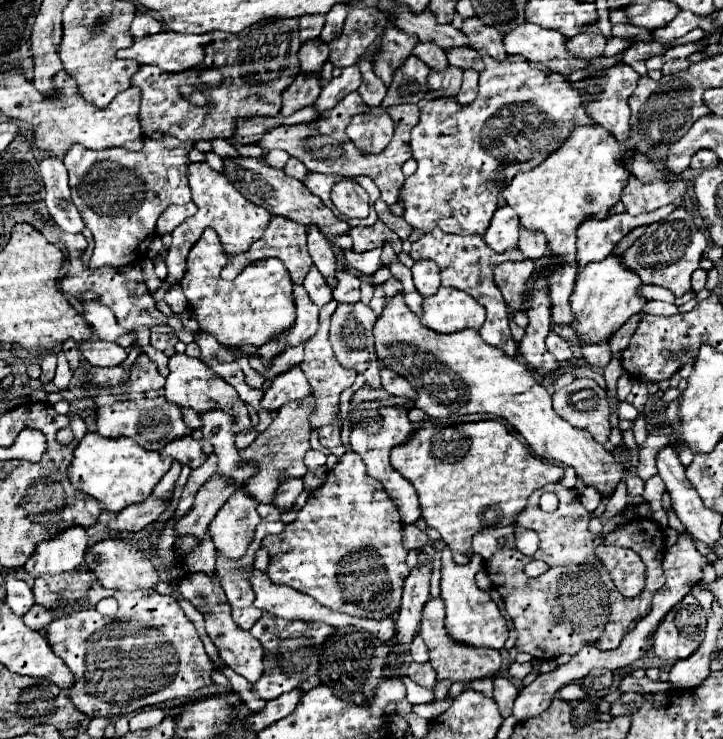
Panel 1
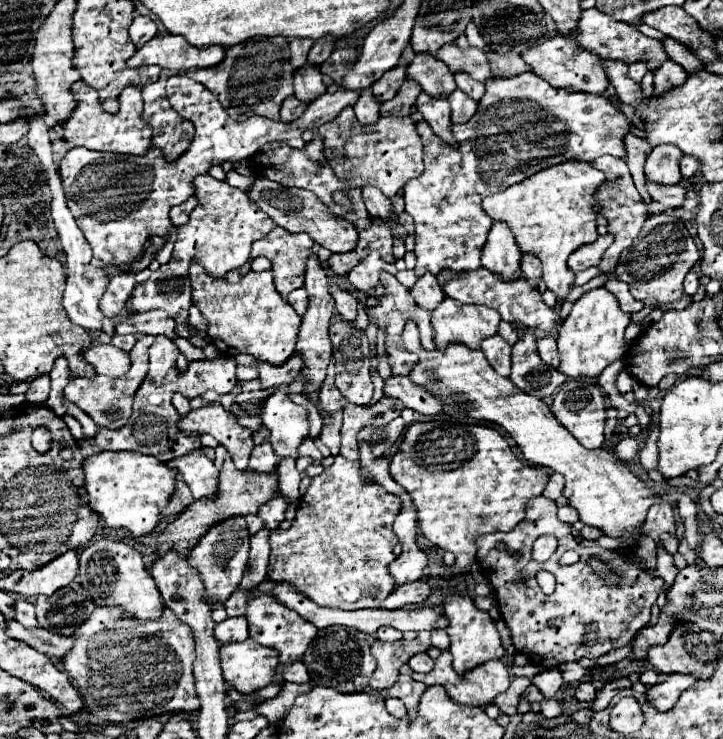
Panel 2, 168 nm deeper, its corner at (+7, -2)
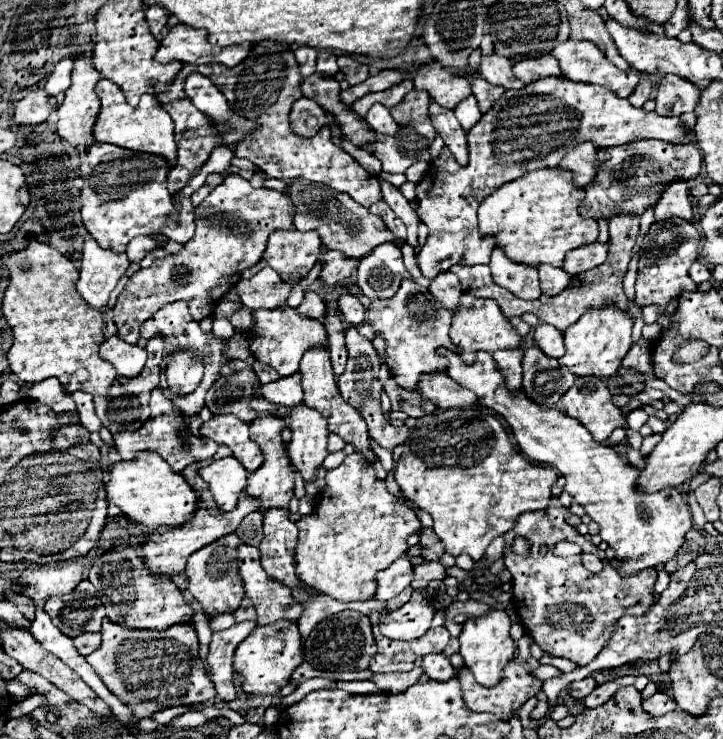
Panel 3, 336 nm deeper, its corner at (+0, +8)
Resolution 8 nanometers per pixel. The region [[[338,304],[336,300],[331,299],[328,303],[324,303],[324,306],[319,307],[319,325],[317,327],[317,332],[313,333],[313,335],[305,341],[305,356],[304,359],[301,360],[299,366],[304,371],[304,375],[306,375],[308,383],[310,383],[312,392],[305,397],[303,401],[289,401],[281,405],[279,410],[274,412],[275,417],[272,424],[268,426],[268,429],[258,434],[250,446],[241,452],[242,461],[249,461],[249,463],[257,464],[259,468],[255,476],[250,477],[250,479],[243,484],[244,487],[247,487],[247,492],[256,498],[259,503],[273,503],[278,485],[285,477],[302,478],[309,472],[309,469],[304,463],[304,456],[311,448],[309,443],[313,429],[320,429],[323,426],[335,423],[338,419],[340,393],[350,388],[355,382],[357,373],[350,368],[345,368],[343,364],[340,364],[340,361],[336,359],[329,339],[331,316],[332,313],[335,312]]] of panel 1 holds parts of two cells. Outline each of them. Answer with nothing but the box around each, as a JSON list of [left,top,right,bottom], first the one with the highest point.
[[299,300,357,429],[241,394,316,504]]

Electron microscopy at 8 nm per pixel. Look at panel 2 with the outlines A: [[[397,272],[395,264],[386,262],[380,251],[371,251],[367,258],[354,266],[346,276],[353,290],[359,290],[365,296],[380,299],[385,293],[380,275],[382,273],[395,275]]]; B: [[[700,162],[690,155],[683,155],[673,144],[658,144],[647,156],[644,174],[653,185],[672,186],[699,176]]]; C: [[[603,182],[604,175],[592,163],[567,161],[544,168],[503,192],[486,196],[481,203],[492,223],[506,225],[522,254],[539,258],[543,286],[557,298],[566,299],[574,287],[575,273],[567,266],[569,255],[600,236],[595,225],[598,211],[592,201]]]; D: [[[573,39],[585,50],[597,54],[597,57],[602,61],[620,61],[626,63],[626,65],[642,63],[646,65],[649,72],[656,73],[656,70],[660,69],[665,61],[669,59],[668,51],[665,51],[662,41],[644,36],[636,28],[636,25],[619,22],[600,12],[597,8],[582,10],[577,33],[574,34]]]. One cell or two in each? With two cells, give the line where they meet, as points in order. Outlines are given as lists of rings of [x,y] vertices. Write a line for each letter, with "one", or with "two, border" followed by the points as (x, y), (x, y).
A: one
B: two, border (684, 155), (677, 162), (683, 181)
C: one
D: one

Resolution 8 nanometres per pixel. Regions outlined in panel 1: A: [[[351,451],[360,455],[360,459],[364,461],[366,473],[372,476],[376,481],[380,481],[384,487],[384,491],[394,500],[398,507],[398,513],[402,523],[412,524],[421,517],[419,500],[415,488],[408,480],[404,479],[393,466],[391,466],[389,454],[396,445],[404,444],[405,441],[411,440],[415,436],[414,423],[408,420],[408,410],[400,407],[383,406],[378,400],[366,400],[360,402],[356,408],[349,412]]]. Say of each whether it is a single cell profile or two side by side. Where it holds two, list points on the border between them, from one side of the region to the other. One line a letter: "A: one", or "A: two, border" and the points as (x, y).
A: one

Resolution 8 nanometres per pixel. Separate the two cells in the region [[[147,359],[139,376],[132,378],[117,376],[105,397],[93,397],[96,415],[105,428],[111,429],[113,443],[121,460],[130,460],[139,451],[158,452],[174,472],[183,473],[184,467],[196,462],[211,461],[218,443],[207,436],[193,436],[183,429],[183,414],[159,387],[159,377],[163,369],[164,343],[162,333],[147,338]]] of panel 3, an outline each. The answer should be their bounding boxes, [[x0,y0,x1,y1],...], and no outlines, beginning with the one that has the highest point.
[[93,333,166,433],[113,388,218,473]]

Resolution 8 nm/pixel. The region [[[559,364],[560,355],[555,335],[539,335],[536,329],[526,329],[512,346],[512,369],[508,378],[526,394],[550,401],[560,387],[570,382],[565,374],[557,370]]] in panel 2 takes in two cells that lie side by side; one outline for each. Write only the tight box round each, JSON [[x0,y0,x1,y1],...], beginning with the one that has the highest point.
[[508,329,570,401],[537,335,560,368]]

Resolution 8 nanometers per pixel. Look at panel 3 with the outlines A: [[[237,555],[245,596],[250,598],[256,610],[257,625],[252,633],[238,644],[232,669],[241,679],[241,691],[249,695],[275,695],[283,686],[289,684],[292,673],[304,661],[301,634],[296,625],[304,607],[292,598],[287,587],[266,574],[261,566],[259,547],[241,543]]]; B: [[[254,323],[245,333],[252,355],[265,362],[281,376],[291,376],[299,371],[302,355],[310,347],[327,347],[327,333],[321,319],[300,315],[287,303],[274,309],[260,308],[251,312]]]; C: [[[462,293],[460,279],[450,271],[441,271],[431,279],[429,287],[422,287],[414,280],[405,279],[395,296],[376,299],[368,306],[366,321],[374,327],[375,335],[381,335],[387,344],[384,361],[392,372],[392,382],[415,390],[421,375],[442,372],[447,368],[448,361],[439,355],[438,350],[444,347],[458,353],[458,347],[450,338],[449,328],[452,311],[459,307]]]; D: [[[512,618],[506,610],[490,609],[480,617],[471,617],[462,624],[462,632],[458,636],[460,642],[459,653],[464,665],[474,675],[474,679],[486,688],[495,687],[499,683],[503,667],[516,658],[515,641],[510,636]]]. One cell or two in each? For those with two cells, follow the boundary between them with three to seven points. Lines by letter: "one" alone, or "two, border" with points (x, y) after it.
A: two, border (295, 623), (281, 619), (270, 624), (257, 625)
B: one
C: two, border (427, 287), (426, 289), (431, 295), (443, 307), (451, 311)
D: one

